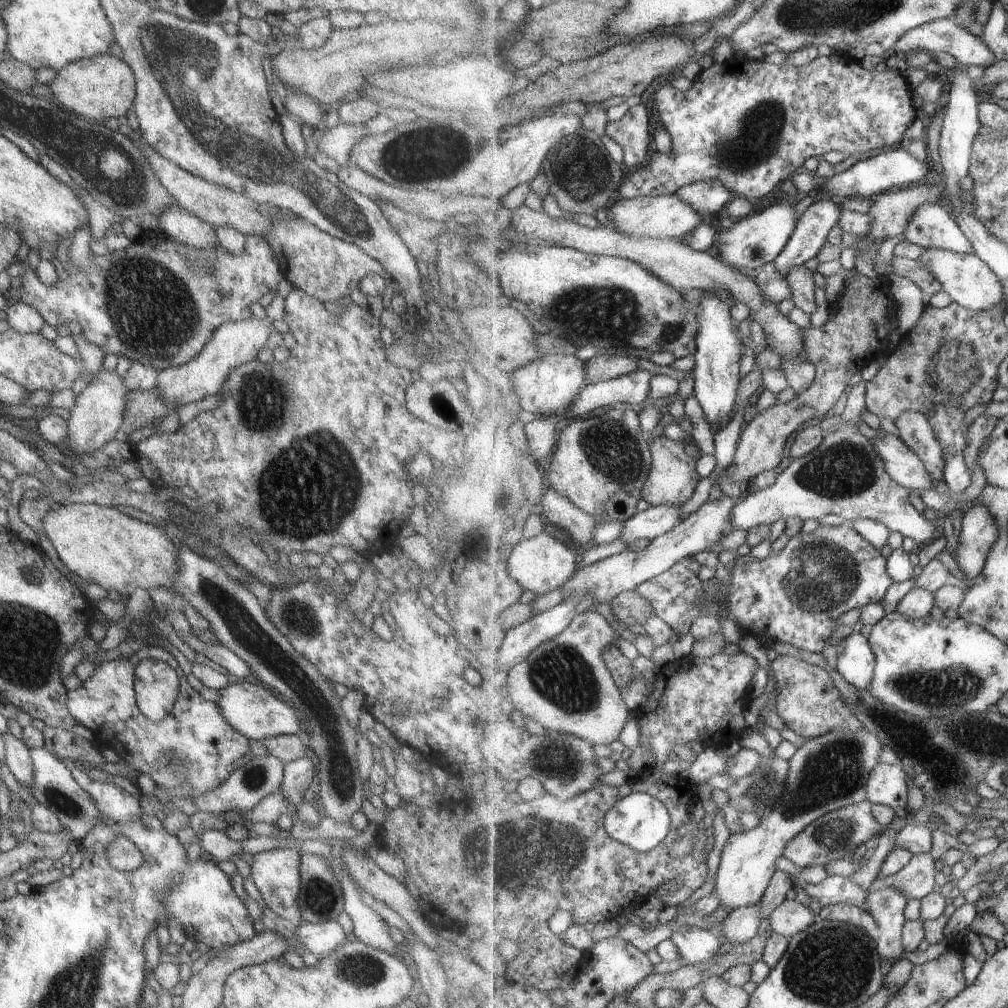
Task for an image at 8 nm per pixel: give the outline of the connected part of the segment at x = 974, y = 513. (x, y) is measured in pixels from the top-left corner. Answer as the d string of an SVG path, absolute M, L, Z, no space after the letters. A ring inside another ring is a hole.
M974 506L965 514L954 559L967 580L981 575L989 552L993 552L1001 536L999 532L997 518L993 518L987 506Z

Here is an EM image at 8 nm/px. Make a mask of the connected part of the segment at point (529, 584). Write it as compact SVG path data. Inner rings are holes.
M543 531L538 536L524 539L519 544L515 544L508 564L513 580L521 584L525 597L532 598L553 592L563 582L567 582L577 570L577 556L572 548L565 546L555 536Z

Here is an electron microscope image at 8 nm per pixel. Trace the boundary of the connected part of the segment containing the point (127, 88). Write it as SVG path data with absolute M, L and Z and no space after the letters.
M107 52L68 63L64 68L57 70L53 80L48 84L51 90L50 98L56 104L91 121L125 115L127 110L132 108L134 85L135 80L129 66Z

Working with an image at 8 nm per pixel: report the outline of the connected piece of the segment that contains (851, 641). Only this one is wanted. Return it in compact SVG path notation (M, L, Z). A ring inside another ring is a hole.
M852 632L838 647L837 671L858 690L867 689L875 674L875 652L860 632Z

